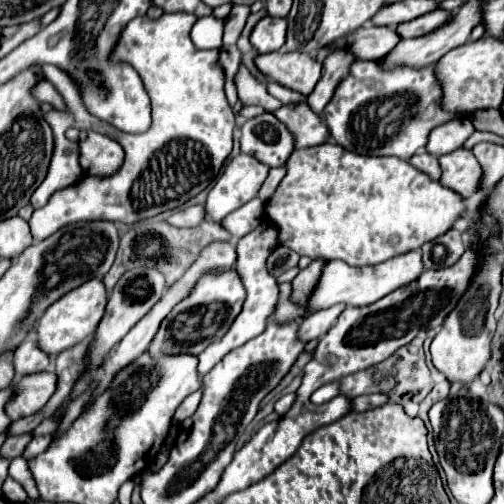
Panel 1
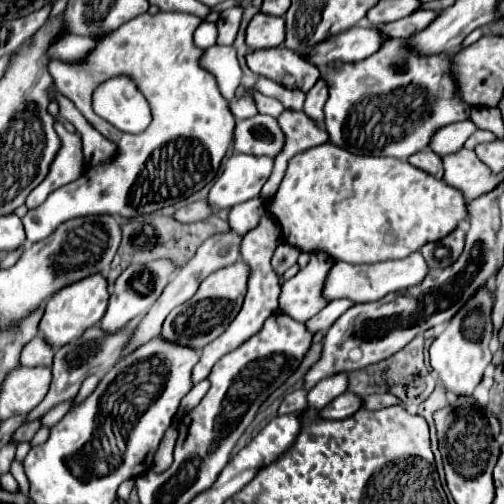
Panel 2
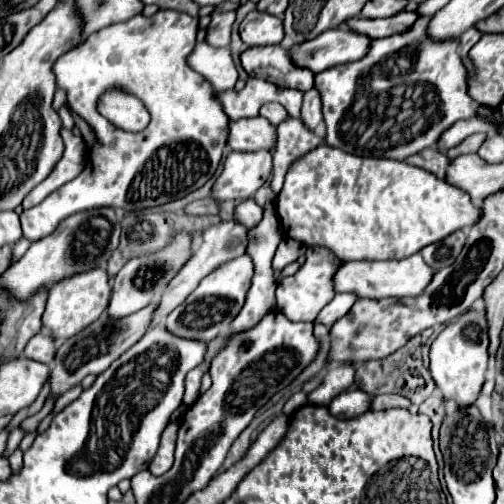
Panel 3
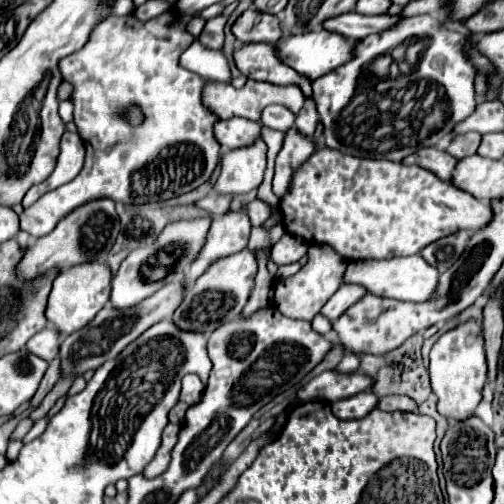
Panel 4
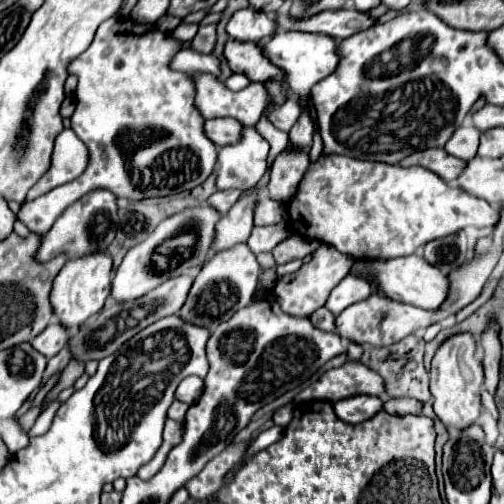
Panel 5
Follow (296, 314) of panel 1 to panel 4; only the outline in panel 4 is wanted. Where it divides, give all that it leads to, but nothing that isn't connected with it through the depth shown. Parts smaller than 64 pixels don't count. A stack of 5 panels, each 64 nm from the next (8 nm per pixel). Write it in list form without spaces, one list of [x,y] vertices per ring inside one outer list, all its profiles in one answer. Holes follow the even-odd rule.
[[[420,254],[406,256],[406,258],[390,258],[390,260],[354,260],[354,262],[348,262],[342,282],[358,284],[358,286],[366,288],[368,294],[376,294],[376,296],[384,296],[384,298],[424,302],[432,296],[432,292],[436,288],[438,270],[432,268]]]

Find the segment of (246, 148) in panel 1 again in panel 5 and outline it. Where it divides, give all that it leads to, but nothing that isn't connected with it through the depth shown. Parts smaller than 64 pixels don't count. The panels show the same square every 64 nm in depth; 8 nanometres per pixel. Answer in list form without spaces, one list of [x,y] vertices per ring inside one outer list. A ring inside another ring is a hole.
[[[214,118],[214,120],[206,120],[204,128],[206,128],[206,136],[218,148],[224,148],[224,146],[236,144],[236,140],[240,140],[240,132],[244,126],[232,118]]]

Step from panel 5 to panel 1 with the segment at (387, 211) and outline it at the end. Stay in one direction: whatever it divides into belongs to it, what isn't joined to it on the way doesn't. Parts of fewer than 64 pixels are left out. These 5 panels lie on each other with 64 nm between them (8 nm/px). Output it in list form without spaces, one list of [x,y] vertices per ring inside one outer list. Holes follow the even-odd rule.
[[[326,142],[294,150],[286,168],[288,172],[274,196],[266,202],[264,214],[274,226],[278,226],[278,244],[296,250],[300,256],[310,256],[312,260],[328,262],[338,258],[350,266],[380,264],[438,238],[450,230],[454,220],[464,212],[462,198],[456,192],[430,180],[424,172],[412,168],[410,162],[400,158],[362,156]]]

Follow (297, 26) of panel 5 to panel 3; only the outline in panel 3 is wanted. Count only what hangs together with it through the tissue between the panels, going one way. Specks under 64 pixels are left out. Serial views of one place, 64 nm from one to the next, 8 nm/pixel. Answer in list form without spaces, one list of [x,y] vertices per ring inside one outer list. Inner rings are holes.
[[[402,12],[402,14],[396,14],[392,18],[380,18],[380,20],[354,18],[354,20],[348,20],[346,26],[350,26],[354,32],[360,32],[360,34],[366,34],[372,38],[386,38],[386,36],[406,32],[408,28],[412,28],[412,24],[418,18],[420,18],[418,12]]]

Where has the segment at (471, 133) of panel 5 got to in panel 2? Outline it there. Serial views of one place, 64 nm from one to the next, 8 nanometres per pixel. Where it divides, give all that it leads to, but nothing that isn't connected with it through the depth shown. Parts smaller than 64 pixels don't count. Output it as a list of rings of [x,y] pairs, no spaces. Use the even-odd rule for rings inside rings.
[[[476,130],[468,140],[466,140],[466,144],[464,144],[464,148],[470,148],[470,150],[474,150],[478,144],[482,144],[482,142],[492,142],[492,140],[498,140],[492,132],[486,132],[486,130]]]

